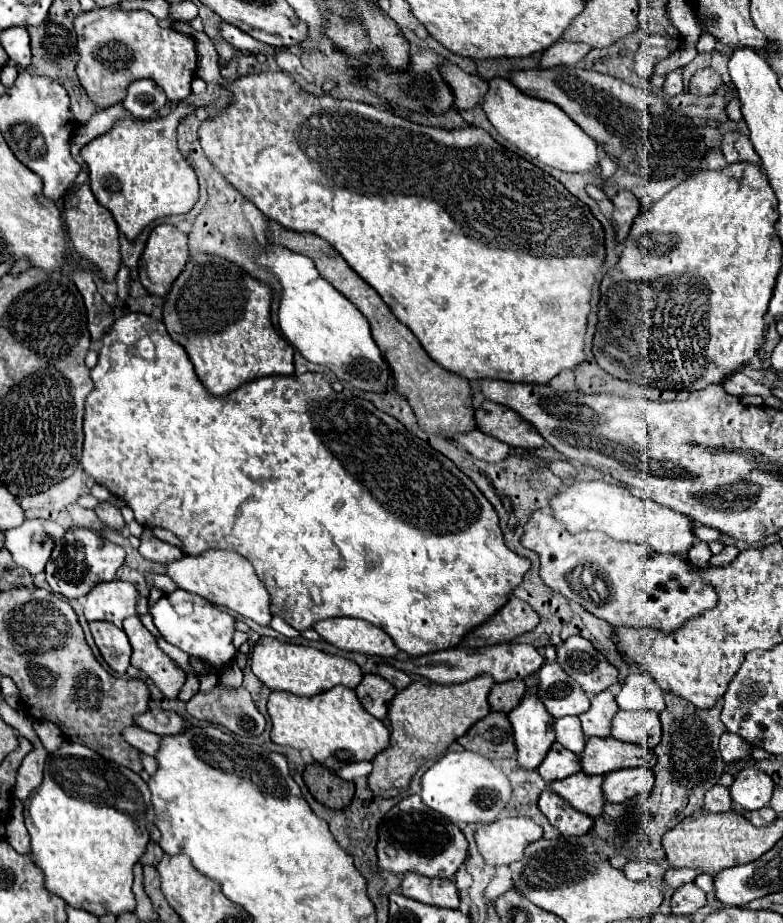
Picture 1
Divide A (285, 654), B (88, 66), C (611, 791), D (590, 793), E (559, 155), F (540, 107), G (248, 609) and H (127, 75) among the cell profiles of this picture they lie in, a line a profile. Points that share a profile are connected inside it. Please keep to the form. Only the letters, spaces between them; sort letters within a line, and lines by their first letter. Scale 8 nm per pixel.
A
B H
C
D
E F
G

